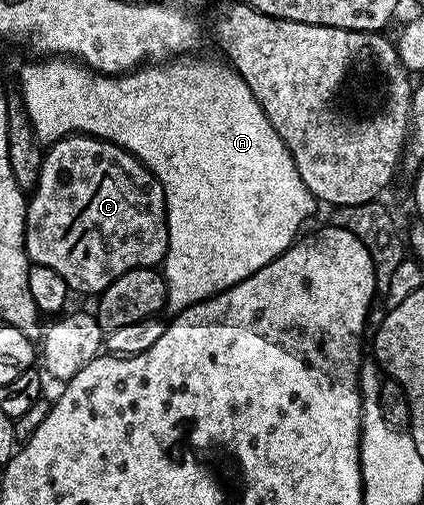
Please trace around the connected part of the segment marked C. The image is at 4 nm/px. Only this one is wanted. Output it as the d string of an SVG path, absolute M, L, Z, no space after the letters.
M82 133L66 135L46 148L43 164L39 170L39 181L35 190L30 192L27 204L27 224L25 225L25 249L27 258L31 260L32 264L46 265L48 269L61 273L61 277L65 277L68 288L72 292L80 291L83 295L98 297L102 295L108 285L117 281L117 277L138 267L158 268L167 258L167 198L163 192L163 186L160 185L158 177L140 159L130 155L117 144L109 143L106 139L96 139L94 135Z

